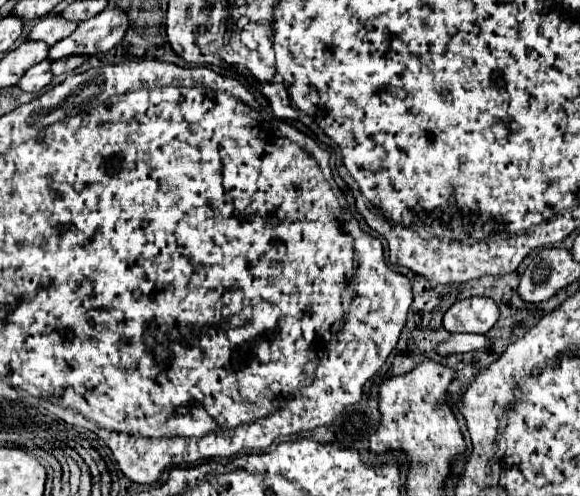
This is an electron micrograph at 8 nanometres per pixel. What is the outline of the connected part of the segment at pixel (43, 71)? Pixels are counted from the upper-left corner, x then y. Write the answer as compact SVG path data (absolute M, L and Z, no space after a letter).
M45 59L41 63L37 63L33 69L29 69L21 81L19 87L23 91L41 91L43 87L47 87L53 81L53 73L51 73L51 61Z

